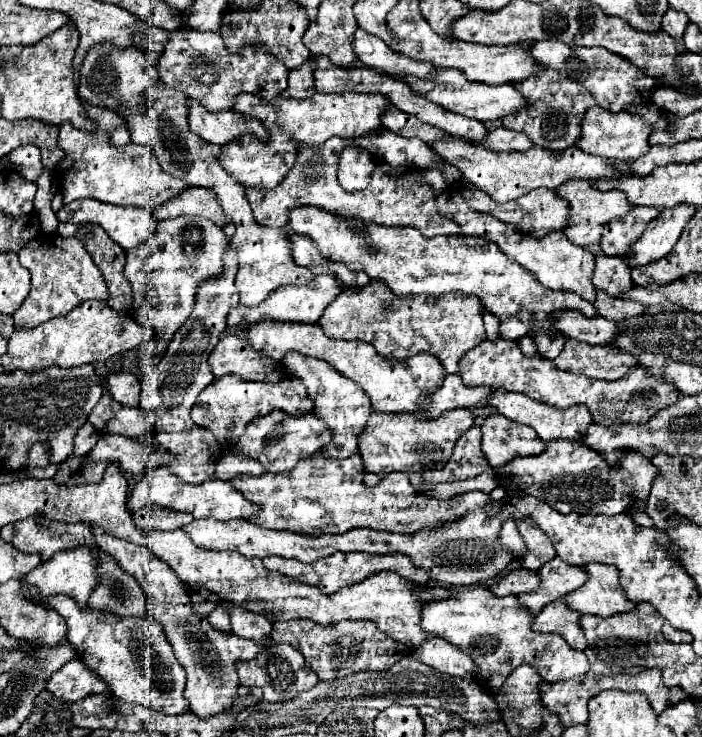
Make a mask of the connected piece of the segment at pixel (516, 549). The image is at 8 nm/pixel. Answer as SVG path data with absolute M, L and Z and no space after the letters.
M506 521L504 523L502 533L500 533L500 541L502 541L502 547L506 547L506 549L510 549L514 553L514 557L520 557L522 555L524 541L522 541L522 537L520 537L514 521Z

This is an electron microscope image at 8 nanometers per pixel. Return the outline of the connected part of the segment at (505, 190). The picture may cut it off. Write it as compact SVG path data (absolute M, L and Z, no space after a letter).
M450 137L436 139L430 147L442 161L460 169L468 181L472 181L478 189L494 197L494 201L498 203L518 199L538 187L556 189L570 179L592 179L594 181L594 179L618 175L618 171L610 167L604 157L590 157L588 153L582 153L580 149L574 149L574 147L568 147L560 153L550 153L550 149L544 149L544 147L530 147L524 153L518 153L518 151L496 153L496 151L474 147L472 143L450 139Z

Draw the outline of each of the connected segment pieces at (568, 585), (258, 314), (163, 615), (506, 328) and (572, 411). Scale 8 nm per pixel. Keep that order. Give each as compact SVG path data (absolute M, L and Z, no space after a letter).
M556 557L554 561L548 561L538 575L540 575L540 587L532 593L518 595L518 601L532 615L538 615L542 607L548 605L550 601L556 601L586 583L586 573L582 573L582 567L574 567L562 561L560 557Z
M318 275L314 281L312 281L312 285L302 285L302 287L298 287L298 285L284 285L282 289L276 289L262 305L258 305L258 307L242 307L242 305L238 305L238 307L234 307L232 311L230 311L230 317L228 317L228 325L232 325L232 327L236 327L236 325L240 325L240 321L242 319L246 319L246 321L260 321L260 319L274 319L274 321L296 321L296 323L310 323L310 325L316 325L318 321L320 321L320 317L324 315L324 309L340 295L340 293L344 293L344 291L348 291L348 289L352 289L352 291L360 291L362 287L346 287L342 281L338 281L336 277L332 277L332 275Z
M94 523L90 525L90 531L94 535L96 545L102 547L102 551L106 551L118 563L118 567L122 571L136 577L136 581L142 585L142 589L148 597L150 611L154 613L158 623L164 627L164 633L174 649L178 661L186 669L188 681L186 681L184 697L190 705L190 711L194 715L198 715L200 719L206 719L206 717L218 715L224 709L228 709L230 701L234 701L236 691L238 691L238 675L236 675L234 665L238 661L254 659L260 653L262 643L246 641L244 637L234 637L232 633L218 633L208 623L206 617L194 617L194 613L190 609L190 597L188 597L184 585L178 581L176 573L164 561L160 561L148 547L134 545L130 541L102 533L102 529Z
M510 317L502 321L502 337L504 339L520 339L530 331L530 323L520 321L518 317Z
M496 389L490 397L488 397L488 405L496 407L498 413L502 413L504 417L522 423L522 425L530 425L536 429L538 437L542 441L552 441L552 439L578 439L582 437L582 433L586 433L586 425L592 423L590 411L586 409L586 405L574 405L570 409L554 409L550 405L542 405L542 401L534 401L522 393L506 393L504 389Z

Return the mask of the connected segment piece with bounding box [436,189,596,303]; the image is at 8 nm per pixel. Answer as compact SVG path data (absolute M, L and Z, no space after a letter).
M446 189L436 199L436 205L438 205L438 213L450 221L456 221L462 227L464 235L484 237L488 241L494 241L502 249L502 253L506 253L510 259L514 259L524 269L528 269L542 287L552 289L552 291L572 291L572 293L578 293L582 299L594 303L596 289L590 281L590 273L594 271L594 255L582 247L574 245L572 241L568 241L564 233L550 233L542 239L530 237L530 235L522 233L522 229L516 225L506 225L488 213L474 211L464 201L464 197L452 189Z

